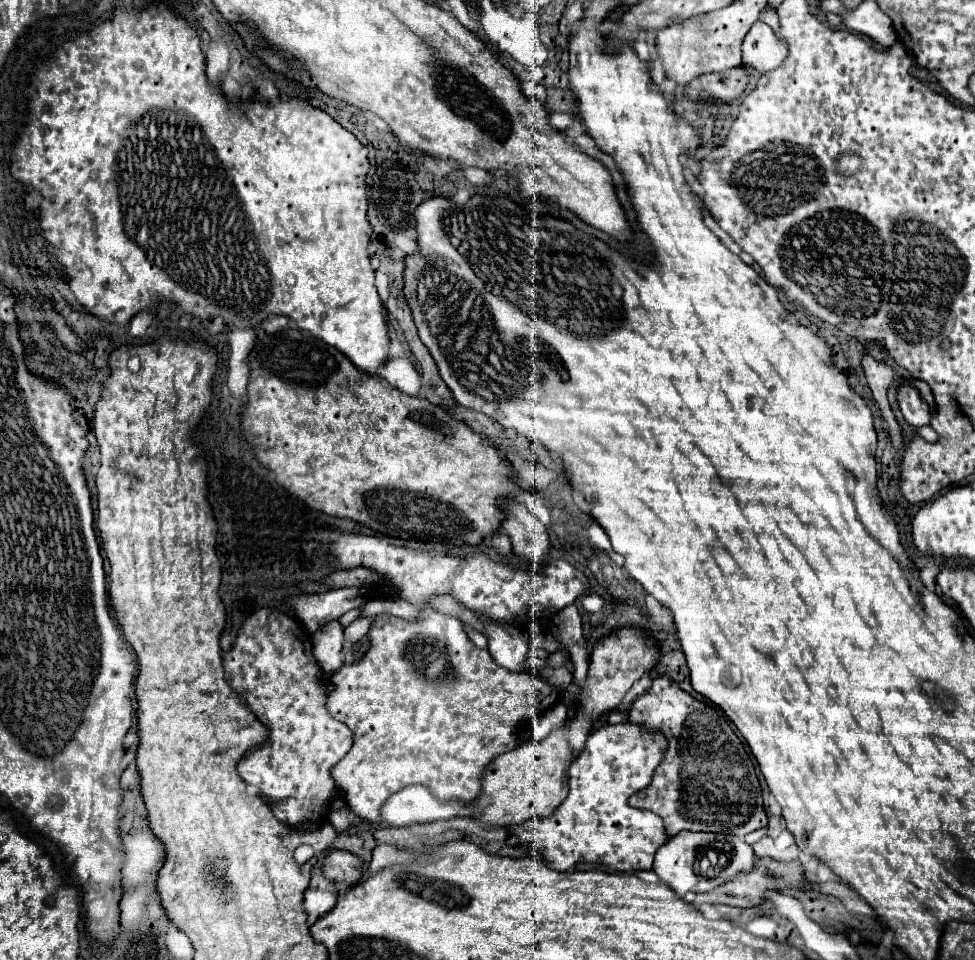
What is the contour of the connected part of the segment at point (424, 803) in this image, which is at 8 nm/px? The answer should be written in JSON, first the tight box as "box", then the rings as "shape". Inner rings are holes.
{"box":[381,786,467,826],"shape":[[[407,786],[391,794],[381,808],[381,820],[391,826],[425,824],[461,816],[467,806],[461,802],[439,802],[425,786]]]}

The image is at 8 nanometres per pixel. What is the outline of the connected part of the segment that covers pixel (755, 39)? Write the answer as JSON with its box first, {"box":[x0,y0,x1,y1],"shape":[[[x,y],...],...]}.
{"box":[743,22,787,74],"shape":[[[755,22],[743,42],[743,64],[765,74],[777,68],[785,58],[787,46],[773,34],[767,24]]]}

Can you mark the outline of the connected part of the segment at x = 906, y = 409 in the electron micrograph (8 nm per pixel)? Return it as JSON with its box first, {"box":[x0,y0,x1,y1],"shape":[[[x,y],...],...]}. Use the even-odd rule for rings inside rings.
{"box":[899,384,927,426],"shape":[[[903,384],[899,386],[899,410],[903,414],[903,418],[911,424],[911,426],[925,426],[927,420],[925,420],[925,402],[921,400],[919,392],[909,386],[909,384]]]}

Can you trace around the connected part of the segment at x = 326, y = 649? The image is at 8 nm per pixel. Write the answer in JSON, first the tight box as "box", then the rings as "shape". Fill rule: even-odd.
{"box":[313,620,343,674],"shape":[[[331,620],[313,634],[313,656],[323,672],[335,674],[341,668],[341,648],[343,626],[337,620]]]}

